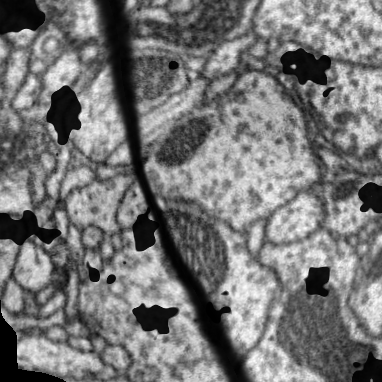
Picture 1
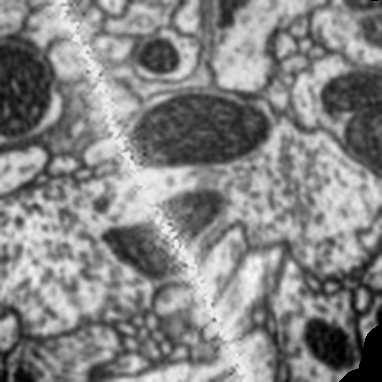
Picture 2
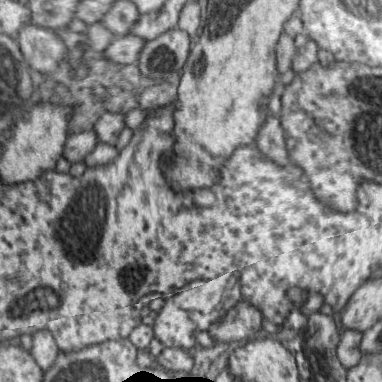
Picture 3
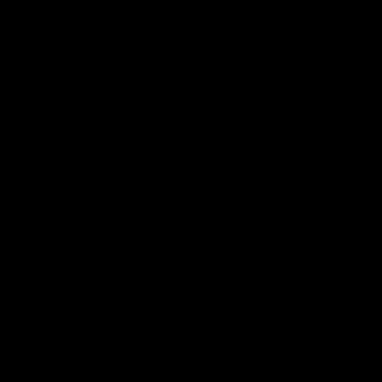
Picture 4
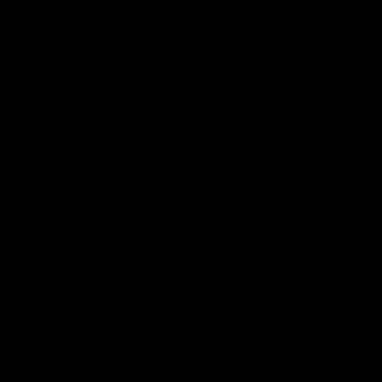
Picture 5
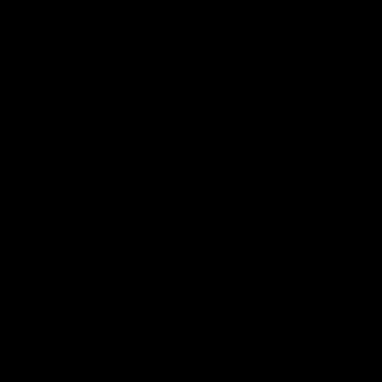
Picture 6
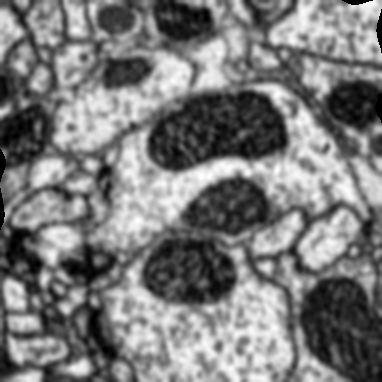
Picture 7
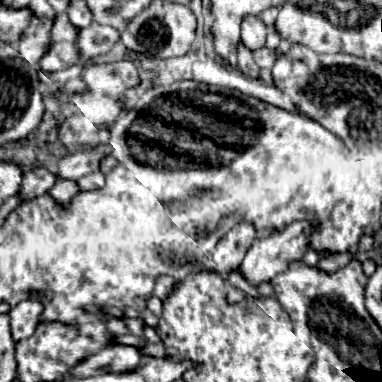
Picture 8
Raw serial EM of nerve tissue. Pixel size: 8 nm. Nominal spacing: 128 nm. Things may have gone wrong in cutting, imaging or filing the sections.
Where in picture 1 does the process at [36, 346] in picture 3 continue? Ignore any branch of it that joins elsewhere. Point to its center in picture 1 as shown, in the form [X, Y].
[35, 270]

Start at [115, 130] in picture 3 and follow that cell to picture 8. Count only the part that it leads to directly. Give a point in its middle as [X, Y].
[79, 165]

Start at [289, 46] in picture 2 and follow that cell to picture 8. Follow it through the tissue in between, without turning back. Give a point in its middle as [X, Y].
[254, 33]

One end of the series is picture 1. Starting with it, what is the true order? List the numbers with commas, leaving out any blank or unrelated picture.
1, 7, 8, 2, 3

